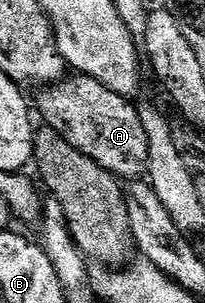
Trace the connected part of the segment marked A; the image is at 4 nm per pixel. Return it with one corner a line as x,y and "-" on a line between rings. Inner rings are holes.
82,74
46,85
39,96
42,123
61,134
75,150
93,158
107,172
123,180
140,179
147,171
149,144
136,105
128,97
109,90

